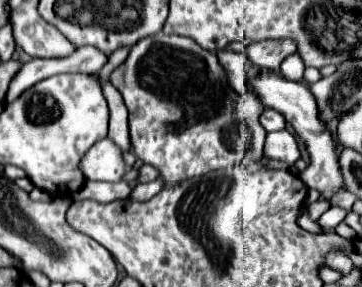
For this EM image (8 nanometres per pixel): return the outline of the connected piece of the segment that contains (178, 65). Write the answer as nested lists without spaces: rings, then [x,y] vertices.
[[[155,33],[151,37],[145,37],[143,41],[139,41],[139,45],[133,45],[131,51],[129,51],[129,57],[125,59],[123,65],[119,65],[115,71],[113,71],[113,85],[117,87],[117,91],[123,95],[125,99],[125,105],[129,109],[129,139],[131,139],[131,151],[137,155],[137,159],[141,159],[143,163],[147,165],[153,165],[155,169],[159,169],[159,177],[151,183],[138,184],[133,191],[131,191],[131,199],[133,201],[147,201],[151,197],[155,197],[159,191],[163,191],[165,187],[175,187],[179,185],[179,181],[185,181],[187,177],[193,177],[193,175],[205,175],[207,171],[215,171],[215,169],[223,169],[223,167],[229,167],[229,165],[235,165],[235,163],[255,163],[263,157],[263,143],[265,143],[265,129],[259,125],[259,115],[263,113],[263,105],[261,101],[253,95],[253,93],[247,93],[247,95],[239,95],[235,93],[233,89],[229,89],[225,85],[225,71],[223,67],[219,65],[217,61],[217,55],[211,53],[211,51],[205,51],[201,49],[193,39],[187,39],[187,37],[181,37],[181,35],[163,35],[163,33]]]

